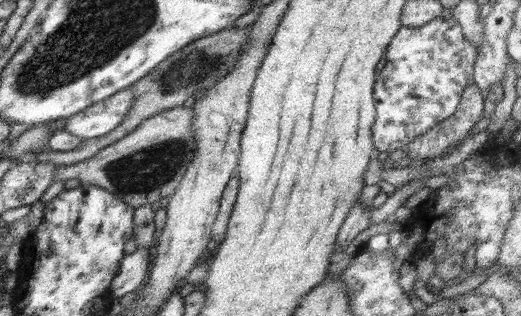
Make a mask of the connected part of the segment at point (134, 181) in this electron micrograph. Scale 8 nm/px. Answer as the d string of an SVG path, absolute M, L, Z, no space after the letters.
M180 106L143 121L131 133L98 151L93 157L76 164L57 166L52 179L79 179L83 185L94 185L116 195L121 201L137 208L150 204L158 206L163 197L175 193L196 152L192 130L193 111Z

